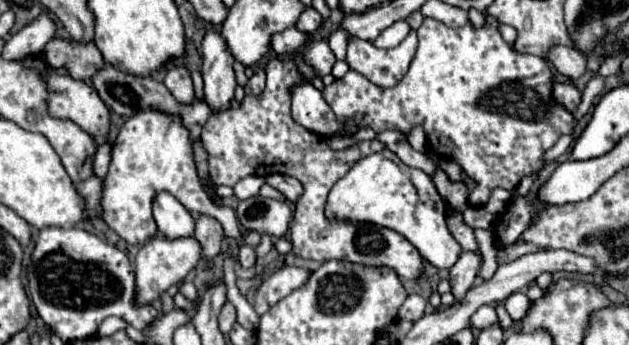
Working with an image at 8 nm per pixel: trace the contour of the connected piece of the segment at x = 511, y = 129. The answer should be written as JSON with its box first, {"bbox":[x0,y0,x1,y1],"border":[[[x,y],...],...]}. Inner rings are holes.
{"bbox":[322,16,576,206],"border":[[[486,16],[486,24],[480,26],[480,28],[474,28],[470,22],[466,22],[466,24],[460,26],[460,28],[448,28],[448,26],[444,26],[442,22],[436,22],[436,20],[432,20],[432,18],[424,18],[424,22],[422,22],[422,26],[420,26],[420,46],[418,46],[418,52],[416,52],[416,56],[414,56],[414,60],[412,60],[412,64],[410,64],[410,70],[406,72],[406,76],[404,76],[396,86],[392,86],[392,88],[372,86],[372,82],[370,82],[368,78],[364,78],[360,72],[350,70],[344,78],[340,78],[340,80],[336,80],[334,84],[326,86],[322,94],[324,94],[326,102],[330,104],[330,108],[334,110],[334,114],[338,116],[338,120],[344,122],[346,118],[354,118],[354,120],[358,122],[358,126],[370,126],[374,132],[382,132],[384,128],[410,132],[412,126],[420,124],[420,126],[426,130],[430,150],[432,150],[438,158],[452,158],[452,156],[456,156],[456,160],[460,162],[462,170],[476,182],[476,188],[474,188],[472,194],[470,194],[470,204],[472,204],[472,206],[484,206],[484,204],[488,202],[488,196],[490,196],[490,192],[492,192],[494,188],[504,188],[504,190],[510,190],[510,192],[512,192],[524,176],[530,176],[530,174],[540,172],[540,170],[544,168],[544,164],[546,164],[546,162],[542,160],[544,152],[550,150],[550,148],[558,142],[558,138],[560,138],[562,134],[570,134],[570,132],[574,130],[574,126],[576,126],[574,114],[568,112],[562,104],[558,104],[558,102],[554,100],[554,96],[552,96],[552,72],[550,72],[546,60],[540,58],[540,56],[532,56],[532,54],[520,54],[520,52],[516,52],[514,48],[510,48],[510,46],[502,40],[502,34],[500,34],[500,30],[498,30],[498,20],[496,20],[494,16]]]}

